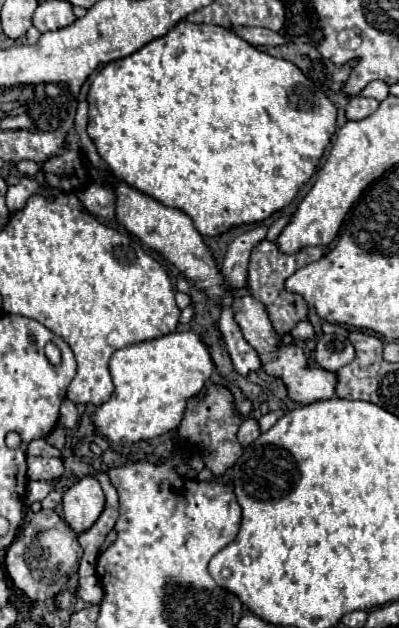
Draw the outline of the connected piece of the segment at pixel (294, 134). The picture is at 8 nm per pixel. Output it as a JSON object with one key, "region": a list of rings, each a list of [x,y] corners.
{"region":[[[180,21],[170,33],[164,37],[158,37],[138,49],[136,53],[112,61],[102,67],[100,73],[96,73],[90,93],[88,93],[88,135],[96,145],[98,155],[104,159],[104,163],[110,167],[114,175],[118,175],[128,185],[136,187],[138,191],[162,201],[168,207],[176,207],[192,217],[194,227],[202,235],[222,235],[230,231],[232,227],[248,225],[248,223],[262,223],[268,217],[272,217],[276,211],[282,211],[292,203],[292,199],[298,195],[298,191],[310,181],[314,175],[320,157],[324,155],[324,149],[330,143],[330,137],[336,131],[336,107],[334,103],[322,95],[316,85],[302,75],[302,71],[292,65],[290,61],[276,59],[268,53],[258,51],[256,47],[242,41],[238,35],[230,33],[230,29],[218,27],[218,25],[206,25],[206,23],[188,23]]]}

